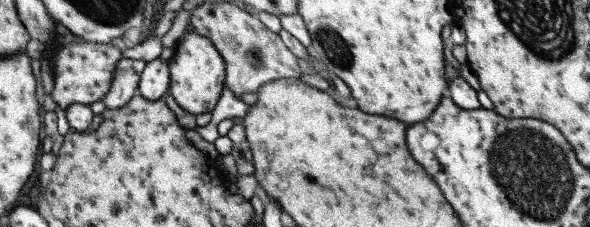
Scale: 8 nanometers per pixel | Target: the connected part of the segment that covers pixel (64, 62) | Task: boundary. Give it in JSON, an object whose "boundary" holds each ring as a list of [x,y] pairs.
{"boundary":[[[57,33],[43,41],[45,45],[43,59],[51,63],[53,71],[53,89],[47,95],[63,111],[73,103],[91,105],[95,101],[103,101],[107,97],[107,91],[111,91],[111,81],[115,77],[117,63],[123,59],[123,51],[111,43],[93,43],[75,33],[71,35],[73,35],[71,43],[59,43]]]}

